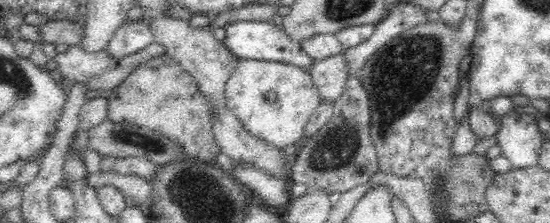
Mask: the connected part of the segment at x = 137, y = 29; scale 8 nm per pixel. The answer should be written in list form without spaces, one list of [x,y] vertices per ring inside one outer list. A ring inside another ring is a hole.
[[[140,20],[123,22],[114,32],[114,37],[107,44],[106,49],[110,57],[119,59],[129,54],[137,53],[155,42],[154,34],[145,23]]]

